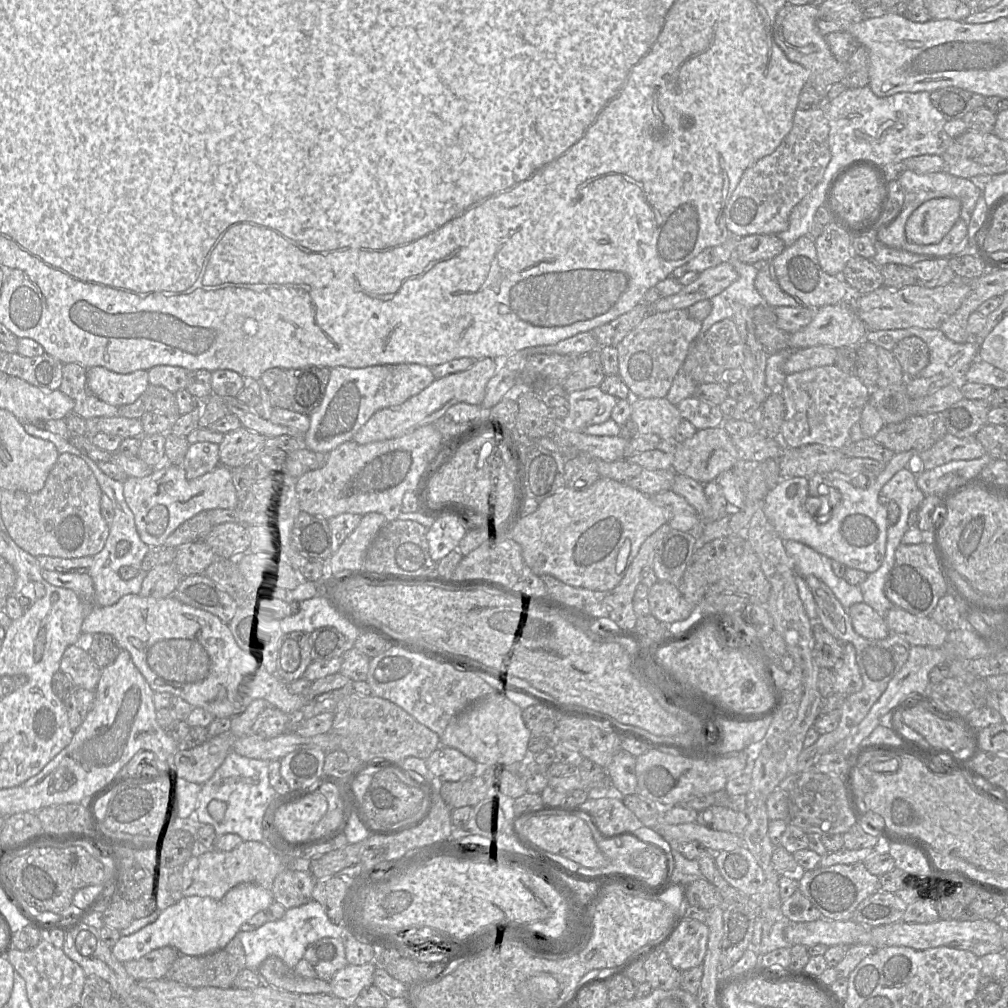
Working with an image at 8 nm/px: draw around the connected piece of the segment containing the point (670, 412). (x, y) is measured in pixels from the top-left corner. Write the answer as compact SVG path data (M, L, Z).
M633 398L630 419L636 424L638 434L656 434L662 440L673 441L682 421L677 405L664 398Z

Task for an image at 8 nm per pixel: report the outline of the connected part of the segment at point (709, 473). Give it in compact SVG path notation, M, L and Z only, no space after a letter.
M720 426L697 430L693 437L676 443L672 469L676 474L688 476L704 485L717 479L723 472L730 470L740 461L732 437Z

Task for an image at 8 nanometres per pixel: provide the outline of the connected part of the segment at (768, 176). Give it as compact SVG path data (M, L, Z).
M823 107L797 108L788 135L773 153L745 171L734 190L726 217L730 235L778 235L787 230L793 208L822 180L830 159L829 123Z

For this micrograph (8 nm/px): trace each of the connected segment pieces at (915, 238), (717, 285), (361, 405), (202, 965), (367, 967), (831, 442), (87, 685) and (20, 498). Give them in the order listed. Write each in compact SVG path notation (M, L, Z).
M933 198L912 212L905 224L909 242L934 245L942 241L961 215L961 202L956 198Z
M723 262L699 273L691 284L683 286L677 294L648 303L649 313L687 309L698 301L717 296L738 279L738 273L730 262Z
M386 364L365 368L347 368L338 366L331 368L326 391L319 407L309 416L310 427L302 436L302 446L309 450L328 454L344 442L351 441L355 433L378 410L398 406L410 397L428 387L435 377L430 367L419 364Z
M236 936L224 948L204 956L180 955L168 970L169 980L192 988L231 988L235 977L246 968L245 952L241 941Z
M376 961L363 965L347 964L329 981L331 994L344 1001L352 1001L364 988L373 985Z
M827 365L787 375L779 393L786 406L780 434L780 441L786 448L820 444L843 450L850 442L850 429L860 423L871 389L855 373Z
M75 645L68 646L64 651L60 671L65 673L77 688L90 691L96 690L101 674L101 669L88 652Z
M63 453L39 492L1 490L1 517L13 541L35 557L94 556L103 549L110 528L100 510L102 494L87 463L76 455Z

